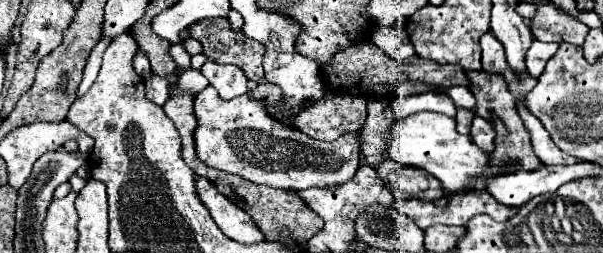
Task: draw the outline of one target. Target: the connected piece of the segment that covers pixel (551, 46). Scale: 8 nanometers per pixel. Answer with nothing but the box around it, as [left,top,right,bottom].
[525,43,556,76]

